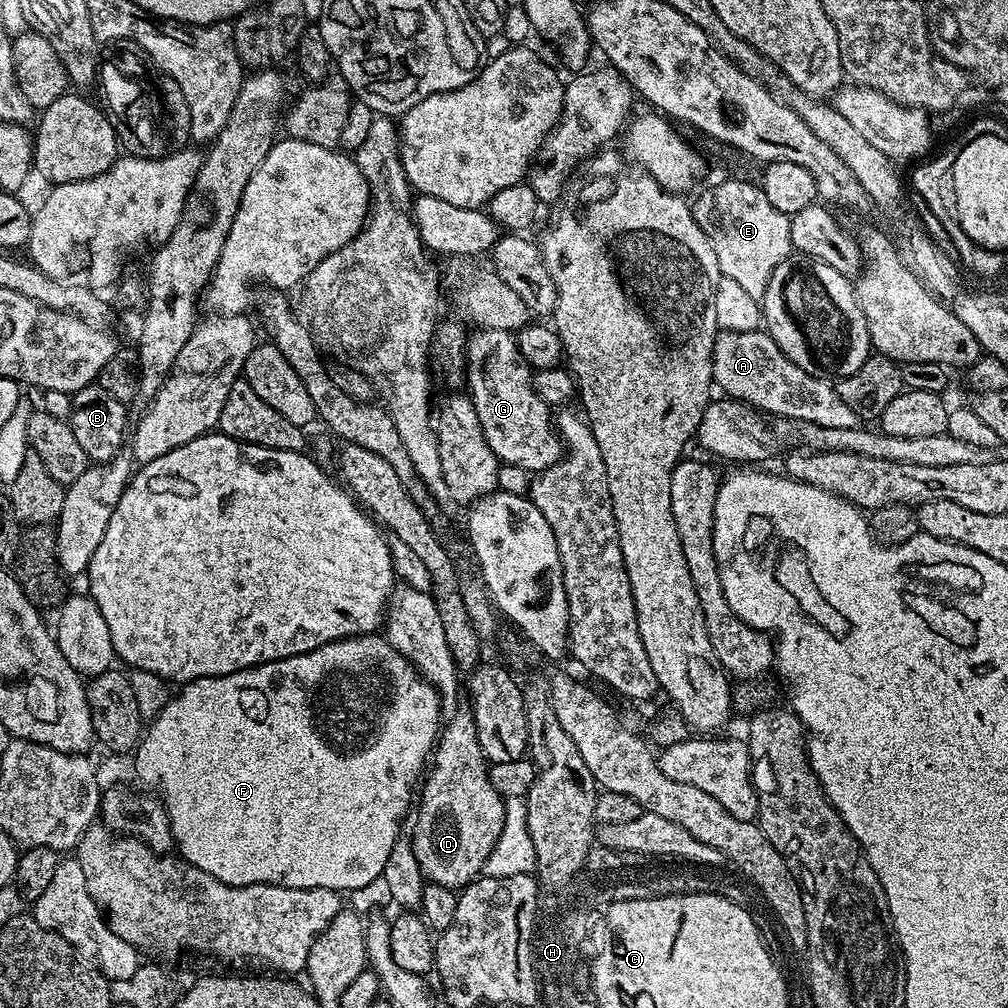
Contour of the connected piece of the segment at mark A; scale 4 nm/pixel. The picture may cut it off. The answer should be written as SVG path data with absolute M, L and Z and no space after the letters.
M757 330L755 332L725 332L721 331L715 337L712 346L712 378L717 389L727 394L731 399L741 401L761 413L769 412L772 418L783 420L801 420L802 422L814 422L814 426L834 426L835 428L855 428L858 417L846 402L836 393L833 381L828 378L811 376L806 374L774 342L767 331Z

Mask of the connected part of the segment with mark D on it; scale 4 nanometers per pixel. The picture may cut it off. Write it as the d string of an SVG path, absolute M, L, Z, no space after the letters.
M471 711L456 712L452 721L443 725L442 735L434 749L434 764L435 760L436 766L433 770L431 767L430 773L423 781L423 801L420 804L420 813L416 816L416 829L410 833L414 858L418 858L418 866L424 872L425 881L432 881L453 890L463 890L483 873L484 864L502 834L506 800L491 784L490 764L478 742L476 723Z

